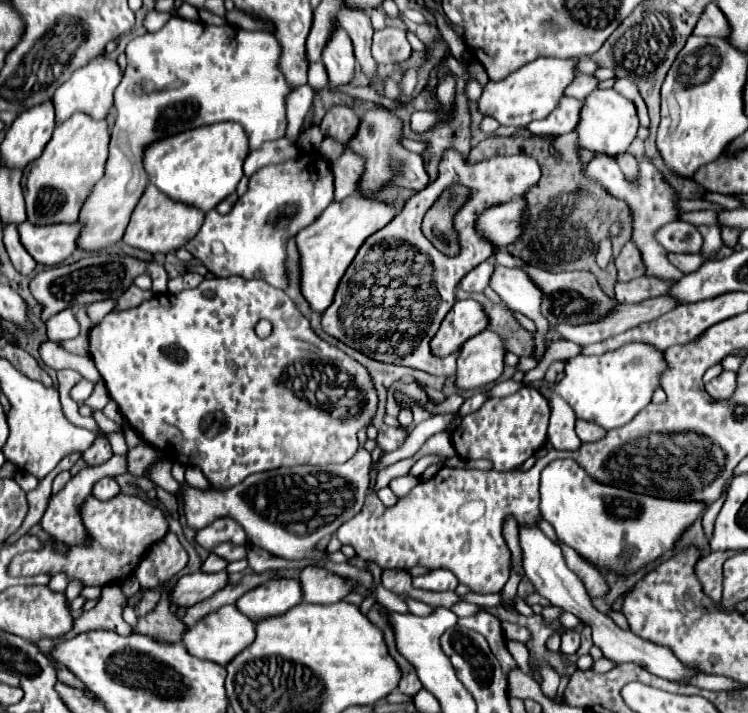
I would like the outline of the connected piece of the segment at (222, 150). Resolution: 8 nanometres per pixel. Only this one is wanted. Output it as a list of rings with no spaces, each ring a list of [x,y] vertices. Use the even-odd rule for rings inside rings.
[[[224,122],[184,130],[148,144],[144,148],[142,164],[146,168],[150,184],[154,184],[168,198],[200,208],[202,212],[210,212],[218,206],[218,202],[236,190],[244,174],[242,162],[246,154],[248,138],[242,126],[236,122]]]

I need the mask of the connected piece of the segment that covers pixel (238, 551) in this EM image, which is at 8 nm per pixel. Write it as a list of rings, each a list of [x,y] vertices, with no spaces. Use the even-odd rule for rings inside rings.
[[[226,544],[226,546],[218,546],[216,550],[212,550],[216,554],[220,554],[222,558],[226,558],[228,562],[234,562],[234,560],[242,560],[246,558],[246,546],[234,546],[234,544]]]

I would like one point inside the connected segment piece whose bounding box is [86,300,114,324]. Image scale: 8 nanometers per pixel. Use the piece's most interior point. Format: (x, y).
(96, 312)

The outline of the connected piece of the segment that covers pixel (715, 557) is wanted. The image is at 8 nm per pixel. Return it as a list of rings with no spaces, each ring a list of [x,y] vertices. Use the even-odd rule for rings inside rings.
[[[710,552],[696,562],[696,576],[704,588],[704,594],[720,606],[722,600],[722,564],[728,560],[726,552]]]

